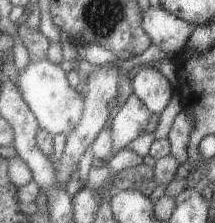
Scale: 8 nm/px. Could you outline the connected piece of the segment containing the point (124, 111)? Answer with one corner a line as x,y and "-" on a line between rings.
133,93
128,95
111,121
112,153
109,157
112,157
118,150
122,150
128,142
142,134
150,115
151,113
136,95

